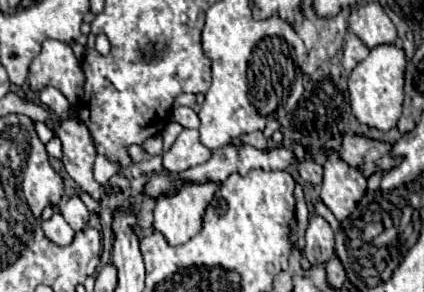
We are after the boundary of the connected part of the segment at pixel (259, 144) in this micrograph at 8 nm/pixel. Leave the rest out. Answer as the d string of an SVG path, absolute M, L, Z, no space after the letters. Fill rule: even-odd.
M254 131L254 133L248 133L248 135L242 135L238 137L238 143L248 143L256 149L267 149L267 139L260 131Z

